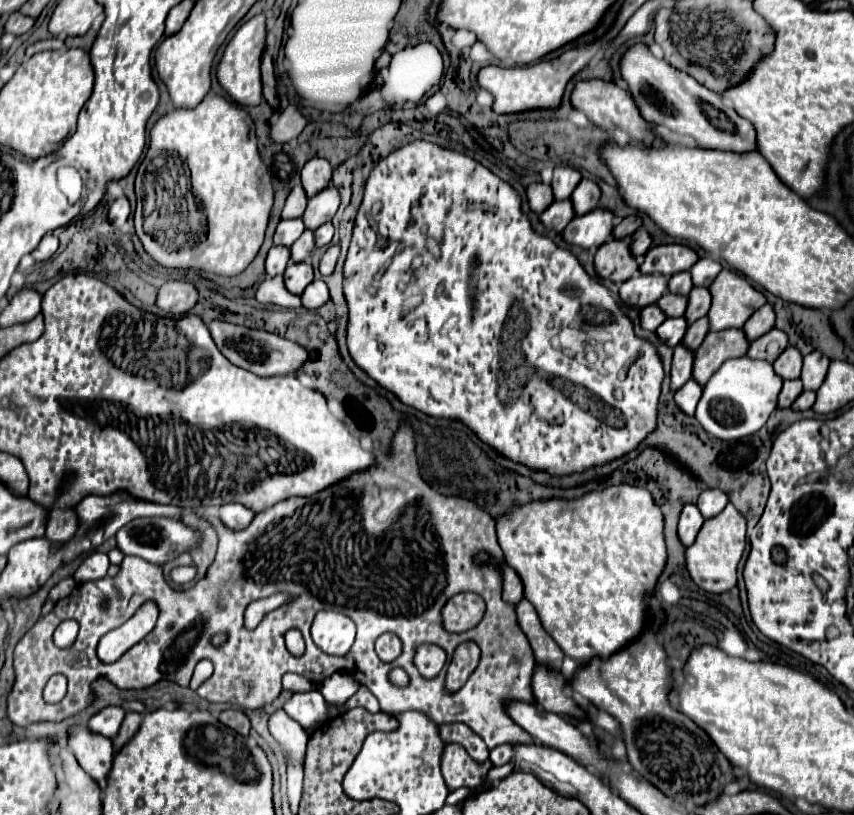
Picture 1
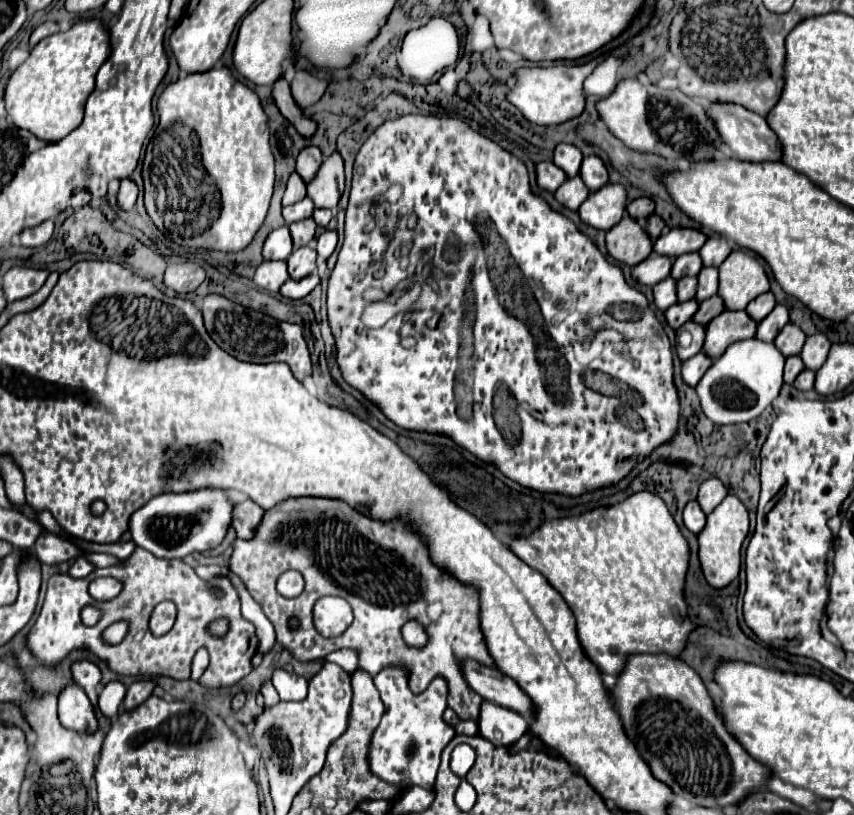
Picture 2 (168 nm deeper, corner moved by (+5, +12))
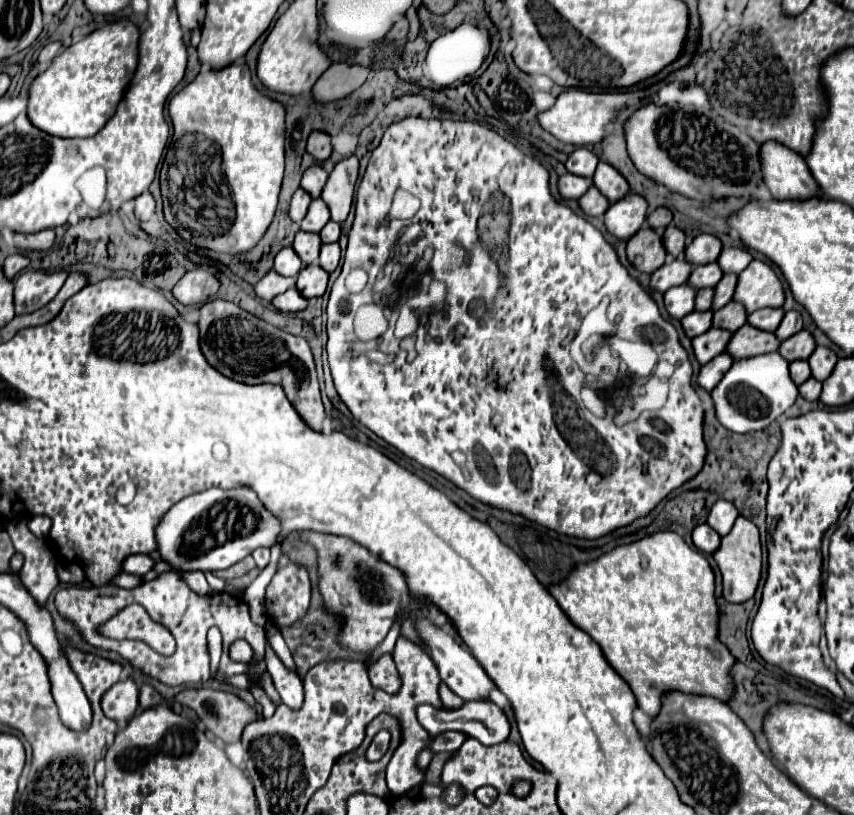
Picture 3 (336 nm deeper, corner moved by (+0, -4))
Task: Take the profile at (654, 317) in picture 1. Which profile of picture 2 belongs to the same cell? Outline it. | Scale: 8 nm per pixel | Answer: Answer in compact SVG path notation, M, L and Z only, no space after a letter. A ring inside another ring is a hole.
M667 278L667 280L659 282L657 286L653 286L653 304L657 310L667 310L675 302L677 302L677 296L675 296L675 280L673 278Z

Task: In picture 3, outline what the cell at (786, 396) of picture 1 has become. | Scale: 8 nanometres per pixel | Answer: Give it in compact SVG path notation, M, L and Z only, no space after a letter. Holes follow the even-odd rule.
M794 360L794 362L790 364L790 374L792 374L792 380L794 380L798 386L812 376L812 374L810 374L810 366L808 366L808 362L804 362L804 360Z

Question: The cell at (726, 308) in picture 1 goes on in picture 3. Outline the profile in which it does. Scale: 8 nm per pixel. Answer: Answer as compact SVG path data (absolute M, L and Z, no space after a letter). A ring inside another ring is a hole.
M752 260L746 270L738 274L734 300L746 306L746 312L760 308L782 308L786 294L776 272L762 260Z

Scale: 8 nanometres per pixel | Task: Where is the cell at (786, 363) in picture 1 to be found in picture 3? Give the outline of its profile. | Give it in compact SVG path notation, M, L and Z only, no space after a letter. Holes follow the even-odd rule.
M800 330L796 336L790 336L788 340L782 342L782 346L780 346L778 352L788 362L794 362L794 360L808 360L810 354L814 352L814 348L816 348L814 336L808 330Z

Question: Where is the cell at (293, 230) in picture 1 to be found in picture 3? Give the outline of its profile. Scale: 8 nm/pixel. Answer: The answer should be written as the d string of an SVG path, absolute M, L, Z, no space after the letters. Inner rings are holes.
M316 198L316 200L312 200L308 214L300 226L304 232L320 232L326 226L326 222L330 222L330 210L322 198Z

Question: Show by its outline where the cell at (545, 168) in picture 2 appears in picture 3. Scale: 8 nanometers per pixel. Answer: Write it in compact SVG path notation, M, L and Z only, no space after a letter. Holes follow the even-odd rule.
M564 174L560 176L558 180L558 188L560 188L560 194L564 198L580 198L584 196L584 192L592 186L592 178L584 178L584 176L576 176L576 174Z

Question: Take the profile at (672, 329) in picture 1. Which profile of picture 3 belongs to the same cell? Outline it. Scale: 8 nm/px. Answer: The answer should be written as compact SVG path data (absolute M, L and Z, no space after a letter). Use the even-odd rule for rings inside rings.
M712 310L690 312L688 316L682 318L682 326L684 326L684 332L688 338L696 338L696 336L704 334L712 326Z

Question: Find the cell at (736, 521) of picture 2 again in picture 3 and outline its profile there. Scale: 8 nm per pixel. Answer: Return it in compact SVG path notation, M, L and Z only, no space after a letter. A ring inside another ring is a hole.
M738 516L732 532L722 538L720 548L714 552L714 560L722 572L724 598L728 602L738 602L738 604L750 600L756 594L762 576L762 544L760 544L760 532L756 524L752 524L744 516Z

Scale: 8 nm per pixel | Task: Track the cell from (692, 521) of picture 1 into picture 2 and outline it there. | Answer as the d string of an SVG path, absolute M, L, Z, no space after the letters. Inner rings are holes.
M695 500L687 502L687 506L683 510L683 522L693 534L699 534L703 530L703 526L705 526L705 512L701 510L701 506Z

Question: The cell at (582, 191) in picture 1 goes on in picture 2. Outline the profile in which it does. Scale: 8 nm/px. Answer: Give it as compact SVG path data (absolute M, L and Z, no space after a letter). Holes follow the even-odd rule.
M587 156L581 164L579 174L583 176L583 182L587 184L589 192L595 192L607 184L607 168L597 156Z

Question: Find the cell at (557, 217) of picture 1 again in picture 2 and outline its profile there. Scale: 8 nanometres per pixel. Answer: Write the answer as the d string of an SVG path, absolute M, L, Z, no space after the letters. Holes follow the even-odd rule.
M579 176L565 180L557 190L555 190L555 200L559 204L563 204L569 210L577 210L589 196L589 190L585 188L585 184L581 182Z

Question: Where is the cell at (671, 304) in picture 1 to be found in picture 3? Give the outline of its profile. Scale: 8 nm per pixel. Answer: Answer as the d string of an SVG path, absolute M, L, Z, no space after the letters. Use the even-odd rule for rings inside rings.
M702 288L696 294L696 310L708 310L712 306L714 298L714 288Z

